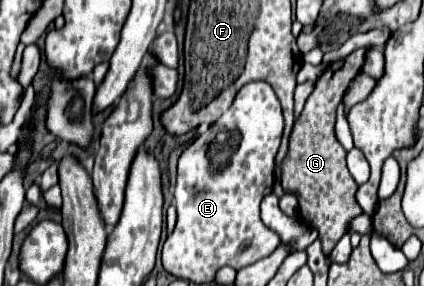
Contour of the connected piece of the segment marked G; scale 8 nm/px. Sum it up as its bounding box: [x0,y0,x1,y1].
[281,47,369,255]

